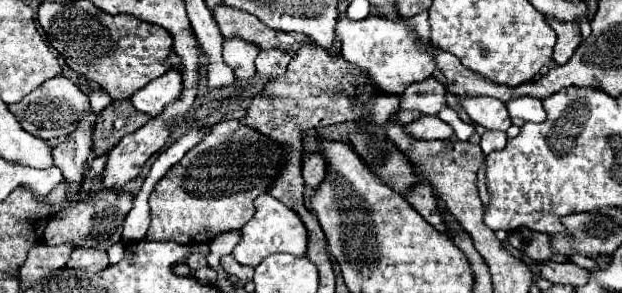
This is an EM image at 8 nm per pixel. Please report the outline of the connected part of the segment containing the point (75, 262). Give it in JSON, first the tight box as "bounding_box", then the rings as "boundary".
{"bounding_box":[66,249,108,271],"boundary":[[[74,249],[66,267],[82,271],[100,271],[108,265],[108,255],[98,249]]]}

